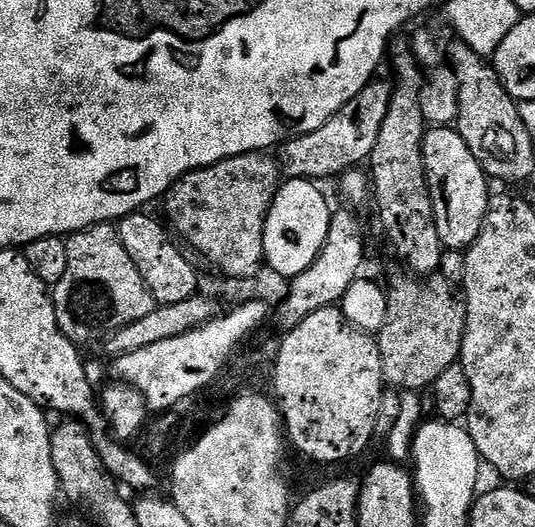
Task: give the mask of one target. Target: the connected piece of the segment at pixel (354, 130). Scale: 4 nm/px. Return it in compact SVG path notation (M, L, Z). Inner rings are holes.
M372 80L365 89L357 92L353 100L349 100L340 108L338 114L329 119L321 128L296 138L289 138L282 143L277 154L277 161L282 173L287 178L335 178L346 175L359 168L359 165L370 159L373 148L377 144L377 136L381 136L381 124L385 124L385 112L389 112L392 83Z

